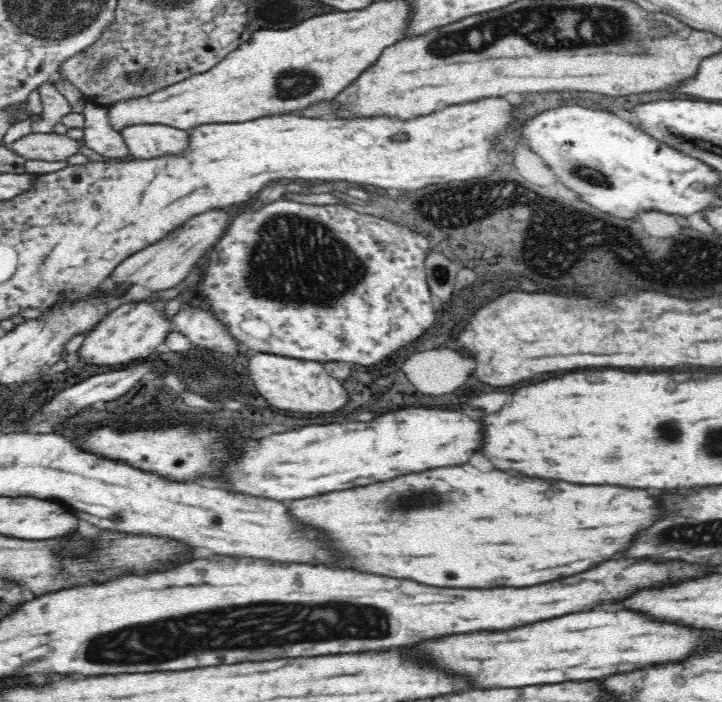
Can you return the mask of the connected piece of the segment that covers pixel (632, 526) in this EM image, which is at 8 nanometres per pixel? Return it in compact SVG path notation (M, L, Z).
M454 466L454 468L438 468L422 474L410 474L396 478L392 482L380 482L356 490L344 490L344 492L332 492L324 496L313 496L292 500L292 512L300 520L306 520L310 524L316 524L324 530L328 530L336 542L338 548L352 554L354 569L362 570L365 573L378 573L379 575L401 579L410 579L423 585L457 588L496 588L496 586L534 586L544 584L556 578L566 578L584 570L590 570L590 566L600 564L608 558L612 558L618 552L628 550L634 544L634 532L642 528L648 530L658 520L662 522L668 514L666 506L662 504L660 494L652 494L650 490L638 490L638 488L620 488L620 486L578 486L570 482L558 482L558 480L540 480L540 478L510 478L504 472L478 472L474 466Z

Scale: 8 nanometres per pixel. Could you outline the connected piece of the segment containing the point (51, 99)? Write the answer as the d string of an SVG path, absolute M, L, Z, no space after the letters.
M49 81L43 82L37 92L43 106L42 120L31 125L30 133L51 133L51 128L60 122L62 116L72 111L71 104L56 85Z

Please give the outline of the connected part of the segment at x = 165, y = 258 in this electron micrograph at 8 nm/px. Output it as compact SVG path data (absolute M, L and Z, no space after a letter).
M219 208L189 218L164 239L152 244L152 246L146 246L144 250L130 255L130 258L121 262L112 271L112 274L109 274L107 281L109 286L122 288L124 292L134 288L134 286L146 288L150 292L158 292L161 289L176 286L185 279L189 270L198 264L200 256L220 240L227 220L227 215Z

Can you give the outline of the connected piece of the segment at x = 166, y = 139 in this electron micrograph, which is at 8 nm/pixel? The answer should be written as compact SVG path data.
M142 124L124 128L120 135L136 159L164 156L182 157L190 148L190 132L162 124Z

